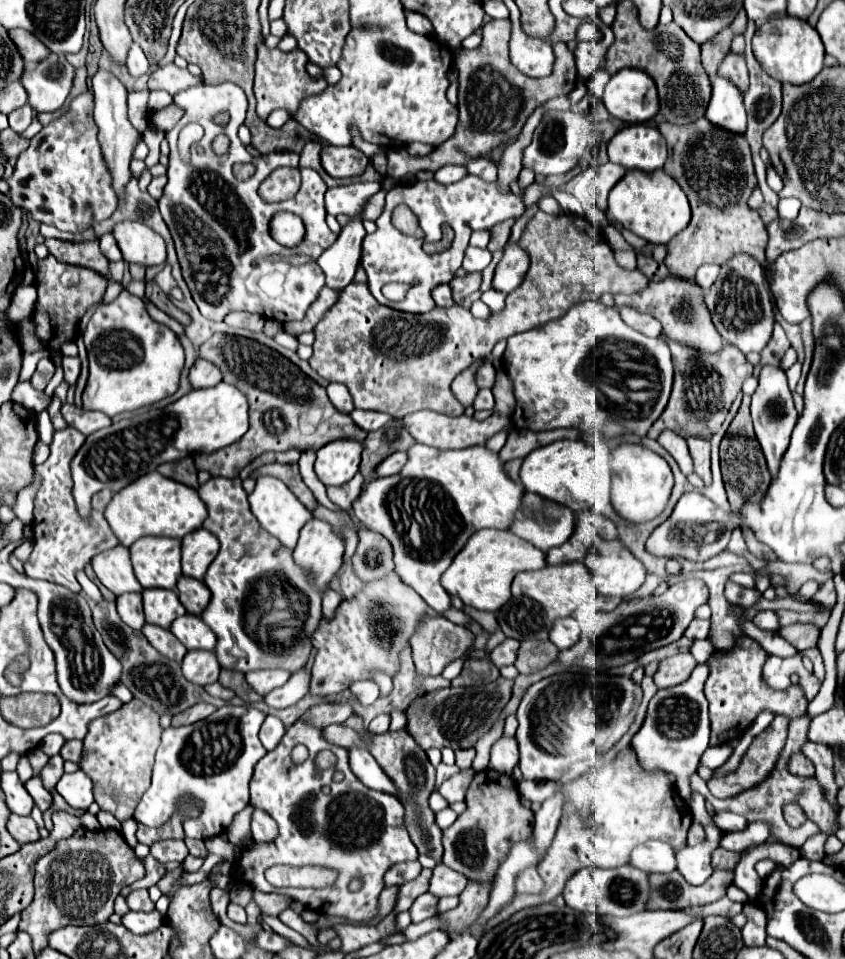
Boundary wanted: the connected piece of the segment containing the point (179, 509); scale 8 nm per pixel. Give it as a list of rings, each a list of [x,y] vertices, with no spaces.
[[[156,471],[138,477],[126,489],[118,491],[106,507],[106,521],[110,523],[114,535],[124,547],[130,547],[144,535],[164,535],[182,539],[186,533],[200,529],[206,519],[206,503],[198,497],[196,489],[172,481]]]

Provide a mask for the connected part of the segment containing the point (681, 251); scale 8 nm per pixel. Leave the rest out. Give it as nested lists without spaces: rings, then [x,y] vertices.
[[[678,181],[678,185],[688,195],[692,221],[668,243],[668,257],[664,263],[672,275],[692,279],[702,263],[722,265],[730,261],[734,253],[746,253],[764,263],[768,233],[758,213],[748,207],[748,197],[758,181]]]

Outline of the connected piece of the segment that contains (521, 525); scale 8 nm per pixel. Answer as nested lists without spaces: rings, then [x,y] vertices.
[[[526,493],[510,531],[534,547],[548,551],[566,543],[574,533],[574,525],[576,515],[568,507],[536,493]]]

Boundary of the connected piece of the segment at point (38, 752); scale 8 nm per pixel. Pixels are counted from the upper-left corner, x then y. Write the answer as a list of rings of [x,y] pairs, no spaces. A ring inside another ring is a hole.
[[[40,747],[32,749],[30,753],[26,753],[26,757],[30,759],[30,765],[32,765],[32,769],[34,769],[34,775],[38,775],[38,773],[44,769],[44,765],[48,763],[48,759],[50,759]]]

